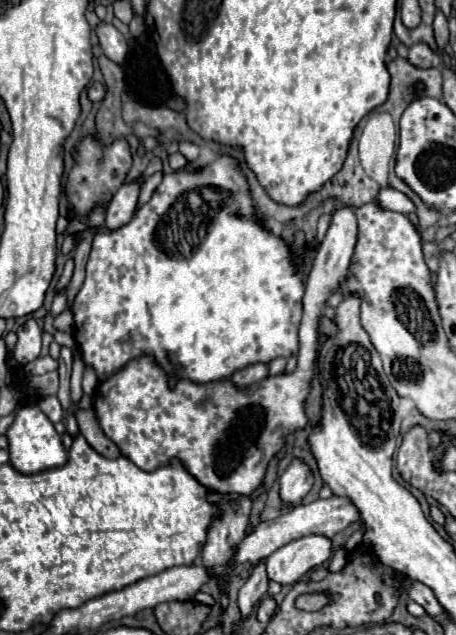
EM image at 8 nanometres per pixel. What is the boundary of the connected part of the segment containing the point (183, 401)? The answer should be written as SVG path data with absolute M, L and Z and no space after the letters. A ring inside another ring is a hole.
M345 206L331 216L329 230L327 230L325 238L321 240L321 246L319 246L315 260L313 260L313 268L311 268L311 274L307 280L307 290L303 296L303 320L301 320L301 328L299 328L297 368L291 374L283 372L277 376L267 376L265 380L261 380L261 384L251 384L247 388L237 388L229 378L207 382L207 384L197 384L191 380L177 380L175 390L169 390L169 386L167 386L169 374L155 362L153 356L143 354L143 356L127 362L113 376L101 380L95 388L93 410L95 410L95 416L99 420L101 430L105 432L105 436L109 440L113 440L117 444L121 454L125 458L129 458L135 466L149 472L149 470L155 470L155 468L167 464L171 458L179 458L179 460L183 460L185 468L201 484L205 484L209 490L221 492L221 494L227 494L227 492L241 494L237 500L223 500L219 504L225 512L221 518L213 520L209 534L207 534L205 548L203 548L203 558L201 558L201 566L207 570L207 574L221 584L221 608L223 610L227 610L227 604L229 604L225 582L229 580L229 572L235 564L233 560L237 554L237 546L243 540L245 528L249 522L249 510L251 510L249 494L263 482L267 466L269 466L271 458L283 448L285 438L297 430L303 430L309 422L305 416L305 400L307 400L309 390L311 390L311 378L313 378L313 368L315 368L315 360L317 360L319 320L323 316L323 308L325 308L327 298L333 296L341 288L341 282L343 282L345 274L349 270L349 264L351 264L355 242L357 242L357 218L355 218L353 208Z

